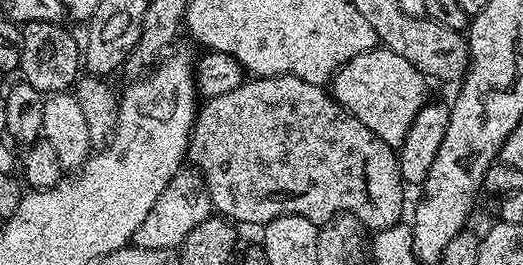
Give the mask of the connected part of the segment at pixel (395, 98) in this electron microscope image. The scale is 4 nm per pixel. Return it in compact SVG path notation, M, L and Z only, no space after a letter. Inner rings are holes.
M375 48L368 52L360 52L352 60L348 60L335 72L332 79L334 99L356 120L364 124L384 144L401 147L404 136L408 136L408 128L412 128L412 120L420 108L428 101L426 95L428 79L404 56L396 56L396 52L385 48Z

